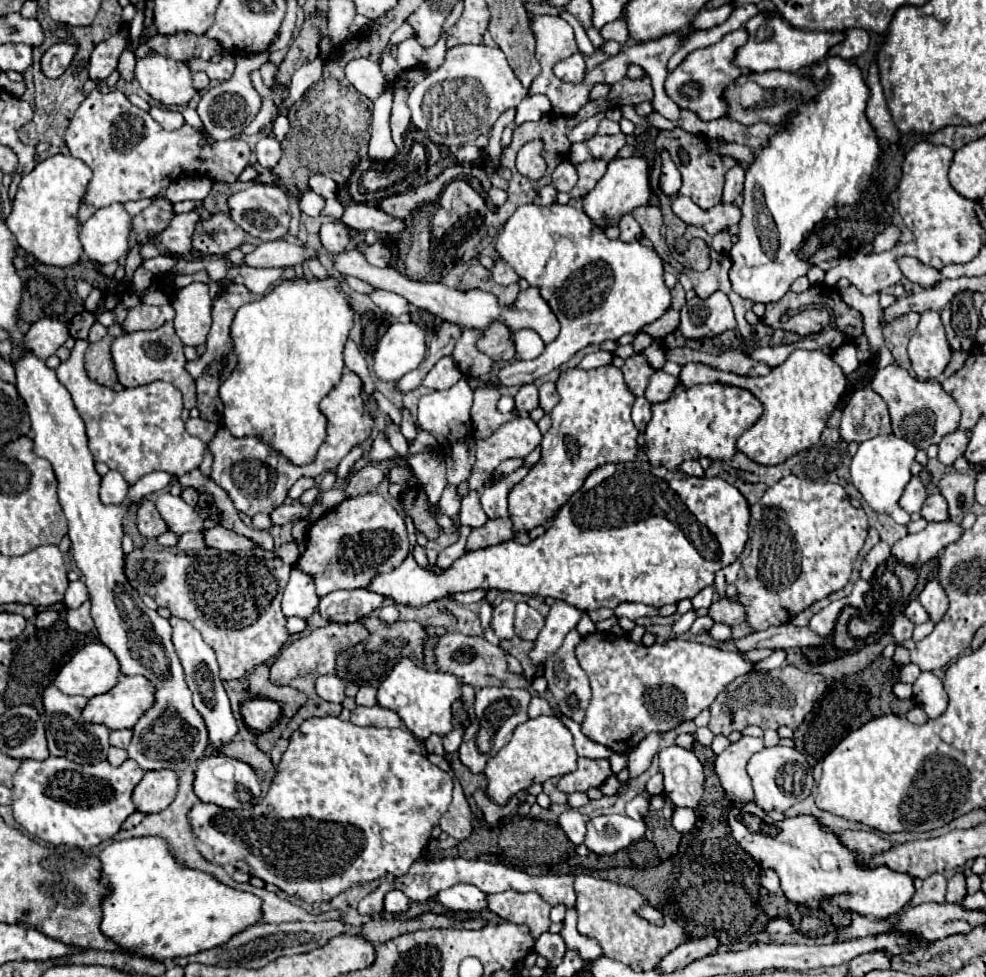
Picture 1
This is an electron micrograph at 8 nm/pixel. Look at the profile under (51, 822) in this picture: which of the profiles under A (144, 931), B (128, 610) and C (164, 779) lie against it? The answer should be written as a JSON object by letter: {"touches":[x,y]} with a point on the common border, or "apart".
{"A":{"touches":[105,843]},"B":{"touches":[137,763]},"C":{"touches":[133,789]}}

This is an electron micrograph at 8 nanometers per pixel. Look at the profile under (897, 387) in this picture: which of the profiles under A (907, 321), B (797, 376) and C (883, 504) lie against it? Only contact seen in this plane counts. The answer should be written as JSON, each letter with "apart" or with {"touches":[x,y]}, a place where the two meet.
{"A":{"touches":[902,367]},"B":"apart","C":{"touches":[905,439]}}

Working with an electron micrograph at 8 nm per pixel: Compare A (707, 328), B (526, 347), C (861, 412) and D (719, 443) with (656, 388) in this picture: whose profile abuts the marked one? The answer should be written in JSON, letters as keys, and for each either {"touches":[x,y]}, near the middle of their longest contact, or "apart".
{"A":"apart","B":"apart","C":"apart","D":{"touches":[668,398]}}

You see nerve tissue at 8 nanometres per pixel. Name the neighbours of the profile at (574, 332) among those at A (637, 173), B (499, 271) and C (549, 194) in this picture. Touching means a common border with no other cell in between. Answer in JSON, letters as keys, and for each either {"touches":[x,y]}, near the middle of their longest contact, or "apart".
{"A":{"touches":[592,220]},"B":{"touches":[510,267]},"C":{"touches":[544,205]}}

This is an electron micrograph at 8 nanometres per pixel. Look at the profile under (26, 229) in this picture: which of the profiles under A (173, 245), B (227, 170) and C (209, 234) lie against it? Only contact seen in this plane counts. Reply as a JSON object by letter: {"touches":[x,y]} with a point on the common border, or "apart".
{"A":"apart","B":{"touches":[90,171]},"C":"apart"}

